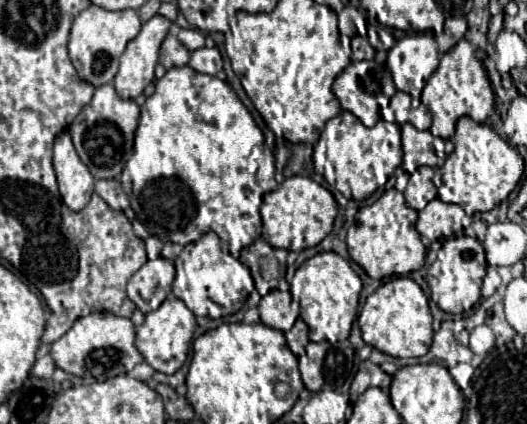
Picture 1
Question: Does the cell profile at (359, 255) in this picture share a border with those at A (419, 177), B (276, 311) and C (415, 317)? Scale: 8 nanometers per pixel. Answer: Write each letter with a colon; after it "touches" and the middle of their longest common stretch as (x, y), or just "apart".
A: touches (407, 204)
B: apart
C: touches (397, 275)

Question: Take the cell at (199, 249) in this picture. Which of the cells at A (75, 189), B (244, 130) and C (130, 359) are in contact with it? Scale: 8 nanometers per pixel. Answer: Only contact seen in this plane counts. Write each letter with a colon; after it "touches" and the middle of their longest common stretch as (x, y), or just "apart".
A: apart
B: touches (201, 236)
C: apart

